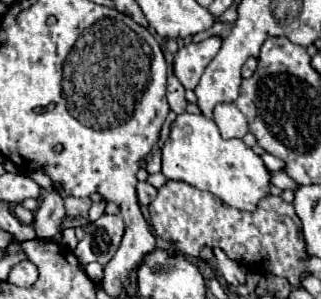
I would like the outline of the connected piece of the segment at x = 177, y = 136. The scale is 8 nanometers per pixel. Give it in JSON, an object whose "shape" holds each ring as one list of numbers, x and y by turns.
{"shape":[[181,113,171,125,167,143,163,145,163,175,167,179,185,181,197,189,211,191,229,207,239,211,255,211,259,201,269,195,271,171,263,159,253,153,243,139,225,141,213,119,203,115]]}

